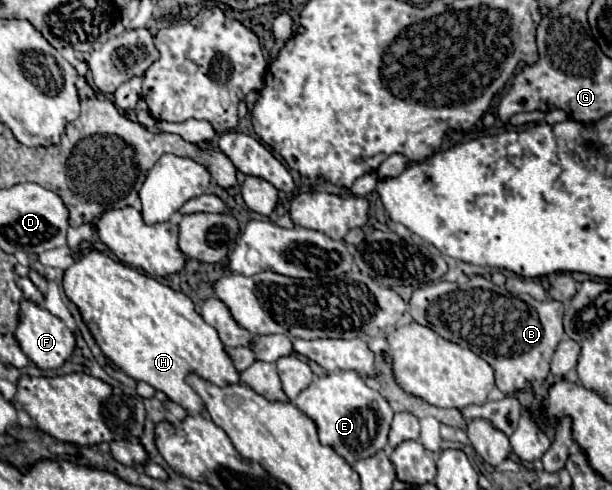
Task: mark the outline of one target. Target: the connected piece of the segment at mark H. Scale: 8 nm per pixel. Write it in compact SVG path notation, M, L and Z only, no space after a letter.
M82 244L76 266L70 266L64 274L64 290L78 306L102 352L128 376L162 390L186 412L206 414L204 402L186 382L188 374L196 374L222 388L242 384L240 372L226 354L216 328L196 314L186 294L174 292L156 278L100 254L90 244Z

